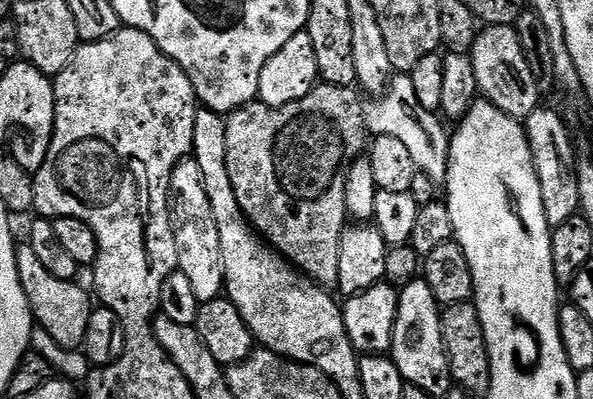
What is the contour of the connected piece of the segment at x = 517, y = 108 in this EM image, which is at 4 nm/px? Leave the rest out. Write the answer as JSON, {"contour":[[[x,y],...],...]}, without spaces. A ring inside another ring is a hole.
{"contour":[[[485,26],[477,34],[470,54],[474,65],[474,77],[478,77],[480,95],[487,99],[488,102],[493,103],[498,109],[502,109],[502,113],[506,113],[511,119],[523,121],[530,117],[530,113],[534,113],[536,107],[541,106],[540,87],[534,81],[534,73],[530,73],[530,65],[526,65],[526,55],[522,53],[522,45],[518,41],[518,33],[515,26]]]}

